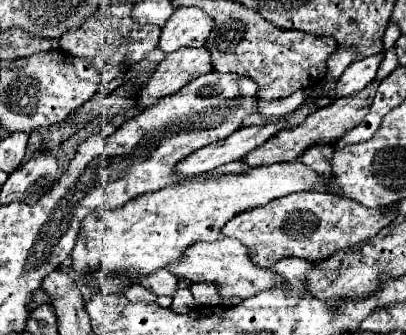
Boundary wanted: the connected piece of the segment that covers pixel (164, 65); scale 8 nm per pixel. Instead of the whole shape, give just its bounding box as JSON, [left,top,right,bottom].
[136,48,212,112]

